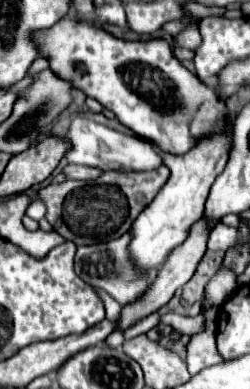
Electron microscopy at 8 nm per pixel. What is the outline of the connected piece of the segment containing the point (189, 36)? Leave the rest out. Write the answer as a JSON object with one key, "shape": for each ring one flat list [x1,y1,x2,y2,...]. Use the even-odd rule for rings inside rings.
{"shape":[[188,28,176,36,176,44,182,48,188,48,188,50,196,50,198,44,202,44,202,36,196,28]]}

